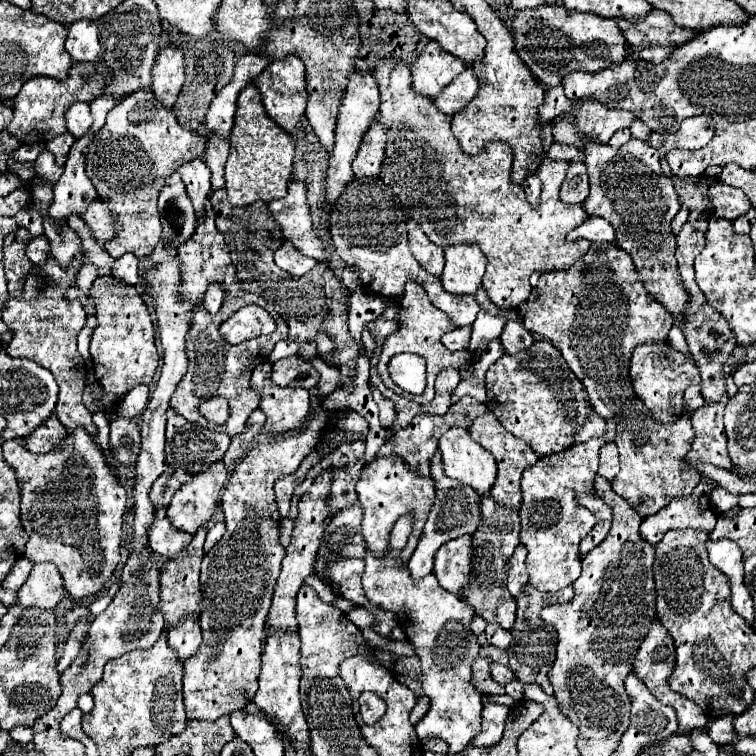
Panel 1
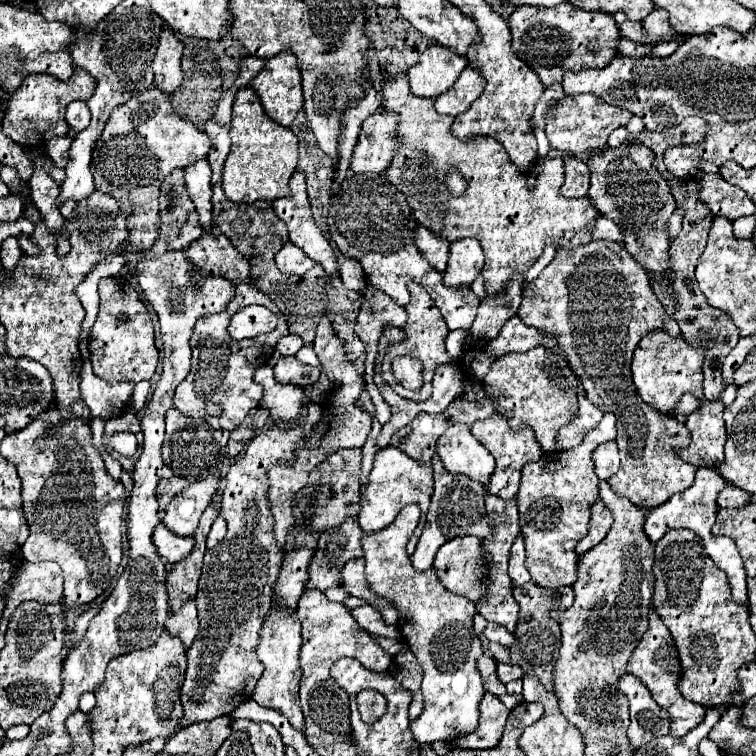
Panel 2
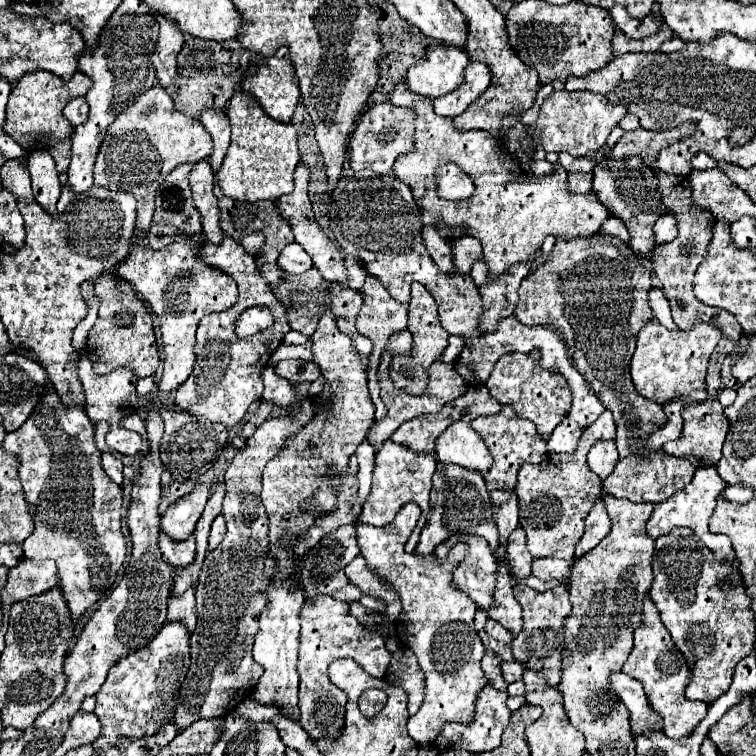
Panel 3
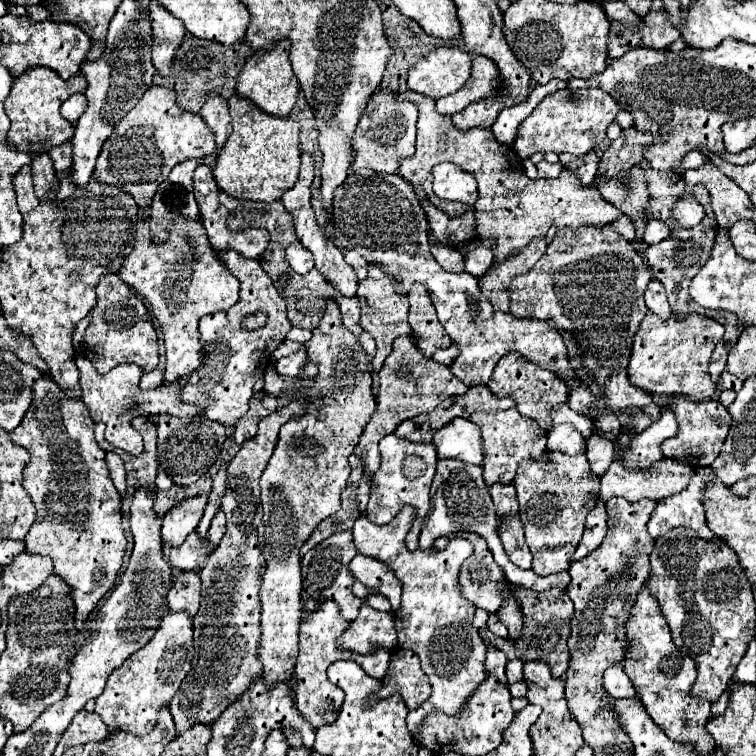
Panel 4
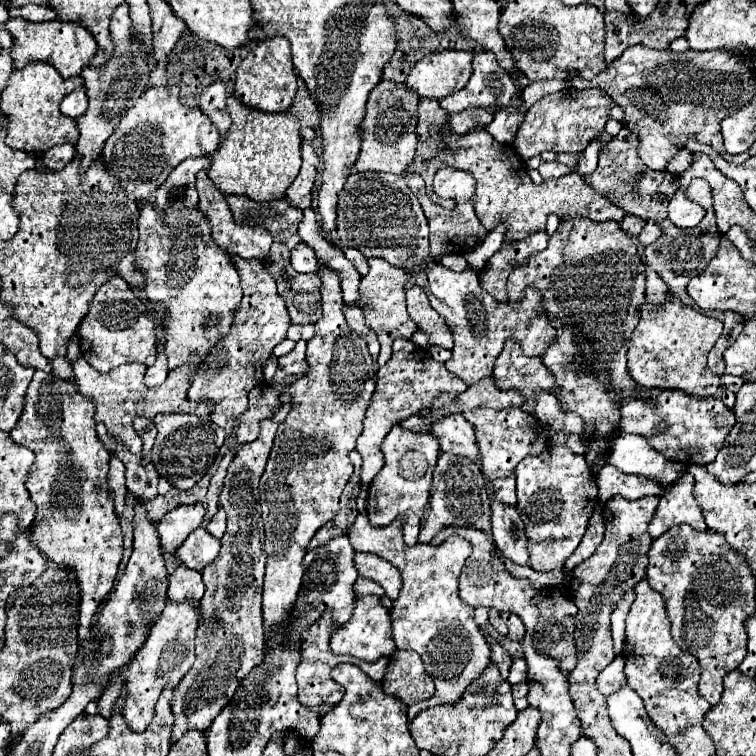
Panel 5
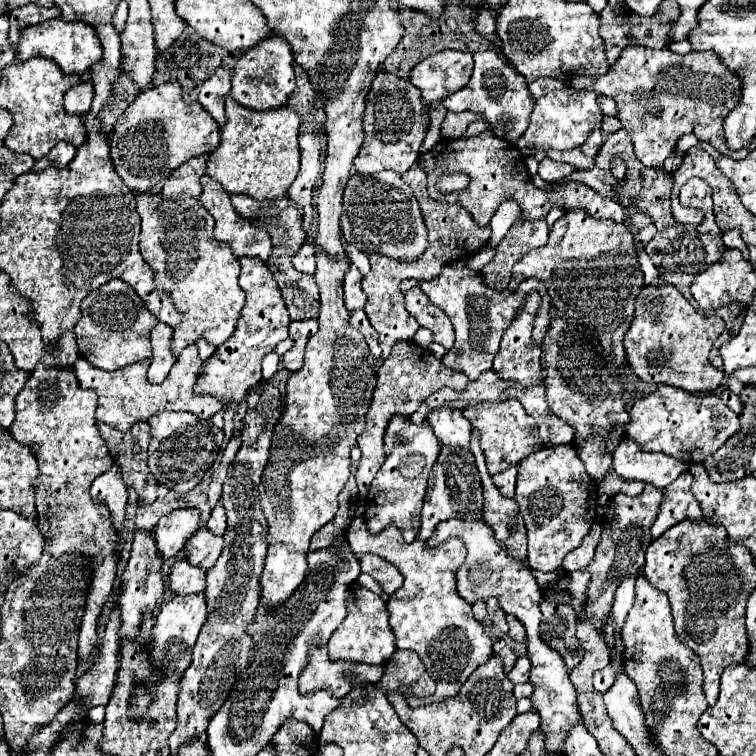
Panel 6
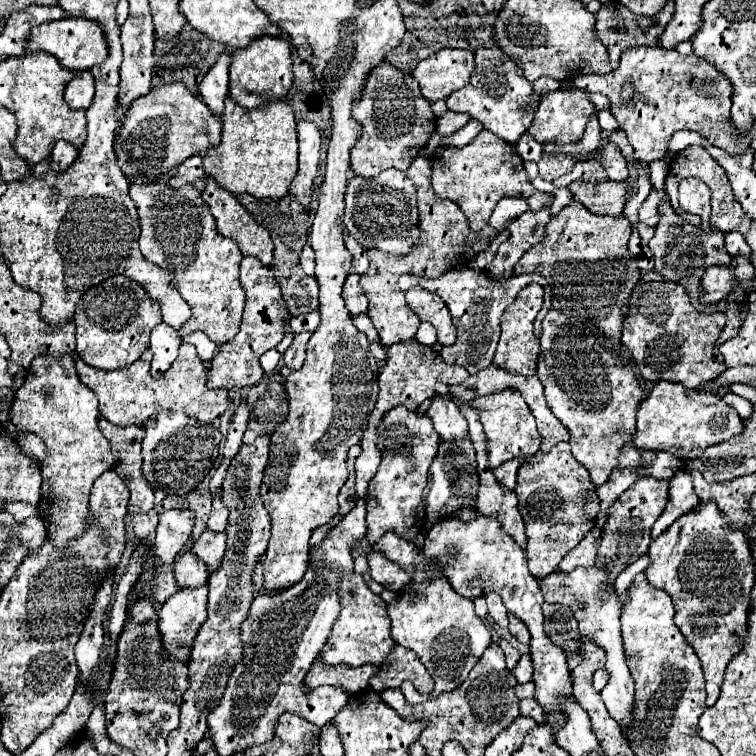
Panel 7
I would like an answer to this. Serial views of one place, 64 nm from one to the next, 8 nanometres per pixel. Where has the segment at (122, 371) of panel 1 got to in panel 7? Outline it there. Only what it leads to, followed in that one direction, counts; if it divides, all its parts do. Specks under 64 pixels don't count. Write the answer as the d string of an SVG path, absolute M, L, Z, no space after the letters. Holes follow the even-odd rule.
M112 276L84 292L76 308L76 352L100 370L120 370L138 360L150 346L150 332L162 322L160 306L146 296L144 288L124 276Z

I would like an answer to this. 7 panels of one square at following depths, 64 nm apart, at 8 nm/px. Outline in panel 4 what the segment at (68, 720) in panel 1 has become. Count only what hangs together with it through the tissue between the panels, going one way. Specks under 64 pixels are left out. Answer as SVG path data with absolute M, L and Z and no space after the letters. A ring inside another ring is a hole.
M80 710L74 716L68 730L64 732L64 738L68 738L68 748L78 746L78 744L86 744L90 740L104 740L106 736L108 736L108 728L100 720L100 716L94 712L90 714L86 710Z

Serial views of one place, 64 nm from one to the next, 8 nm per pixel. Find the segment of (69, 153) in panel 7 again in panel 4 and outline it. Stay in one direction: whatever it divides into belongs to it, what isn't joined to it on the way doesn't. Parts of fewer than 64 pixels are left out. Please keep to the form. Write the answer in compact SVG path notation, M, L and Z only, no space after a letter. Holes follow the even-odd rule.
M64 142L56 148L50 150L50 158L54 160L54 170L56 172L64 172L72 166L72 144Z

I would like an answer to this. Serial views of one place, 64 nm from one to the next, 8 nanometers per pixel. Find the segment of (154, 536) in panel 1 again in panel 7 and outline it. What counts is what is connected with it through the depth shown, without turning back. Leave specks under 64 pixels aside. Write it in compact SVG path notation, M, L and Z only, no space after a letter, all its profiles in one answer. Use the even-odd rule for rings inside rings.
M204 530L200 538L194 540L192 550L208 566L208 570L216 570L226 550L226 534L224 532L214 534L212 530Z

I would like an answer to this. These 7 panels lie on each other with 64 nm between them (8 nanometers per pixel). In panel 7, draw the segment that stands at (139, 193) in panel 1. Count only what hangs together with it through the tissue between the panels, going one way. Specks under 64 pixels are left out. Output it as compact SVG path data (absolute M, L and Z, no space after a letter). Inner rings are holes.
M174 82L156 86L130 104L128 112L122 116L120 128L116 130L114 152L128 182L142 184L174 172L174 168L186 158L220 144L220 132L220 118L210 112L200 96L192 94L182 82Z

